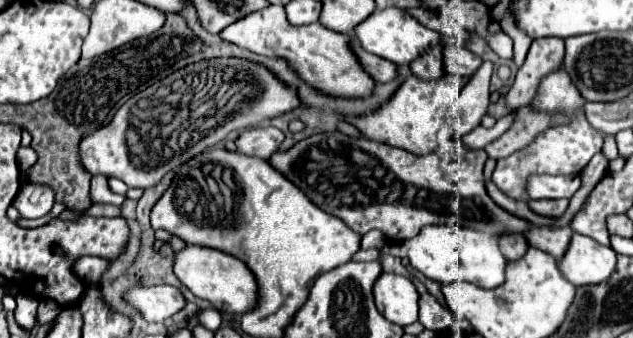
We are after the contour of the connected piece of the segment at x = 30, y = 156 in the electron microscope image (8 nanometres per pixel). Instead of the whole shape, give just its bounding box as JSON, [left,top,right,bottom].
[17,147,37,169]

